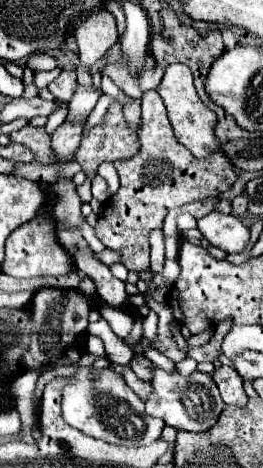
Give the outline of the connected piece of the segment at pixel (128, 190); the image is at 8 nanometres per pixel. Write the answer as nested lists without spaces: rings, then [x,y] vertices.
[[[155,91],[143,93],[141,125],[139,125],[141,149],[133,159],[115,161],[115,169],[121,179],[119,191],[105,203],[103,213],[95,225],[97,239],[111,251],[121,255],[121,263],[131,271],[149,269],[149,231],[161,229],[163,219],[169,209],[181,207],[185,203],[201,201],[205,197],[217,197],[231,189],[237,181],[237,171],[231,161],[215,151],[207,159],[195,159],[189,149],[185,149],[169,125],[165,105]]]

